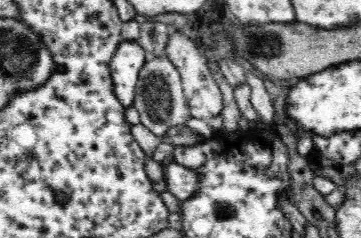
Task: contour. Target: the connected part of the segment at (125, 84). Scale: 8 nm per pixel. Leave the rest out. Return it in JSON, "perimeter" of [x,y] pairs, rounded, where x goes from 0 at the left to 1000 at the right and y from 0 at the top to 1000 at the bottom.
{"perimeter":[[[341,168],[335,185],[324,197],[319,227],[305,261],[305,307],[307,332],[316,345],[313,382],[319,387],[319,408],[335,429],[335,441],[355,458],[371,441],[374,403],[380,387],[380,336],[385,332],[385,303],[396,286],[407,252],[404,218],[399,202],[380,168]]]}

